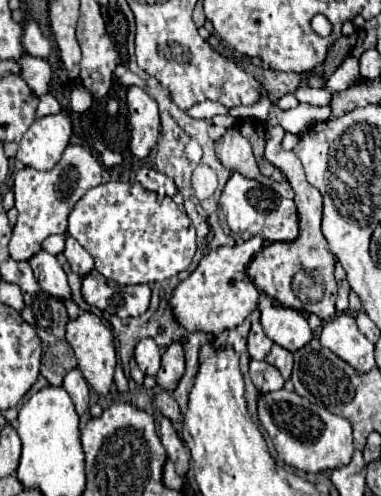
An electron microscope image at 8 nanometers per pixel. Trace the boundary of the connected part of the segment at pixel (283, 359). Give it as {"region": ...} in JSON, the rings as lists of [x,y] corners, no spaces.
{"region":[[[274,345],[274,347],[272,347],[272,351],[268,353],[266,361],[268,361],[270,365],[274,365],[274,367],[284,375],[284,379],[286,379],[286,383],[288,383],[288,387],[290,387],[292,353],[290,353],[290,351],[286,351],[286,349],[284,349],[284,347],[280,347],[280,345]]]}

